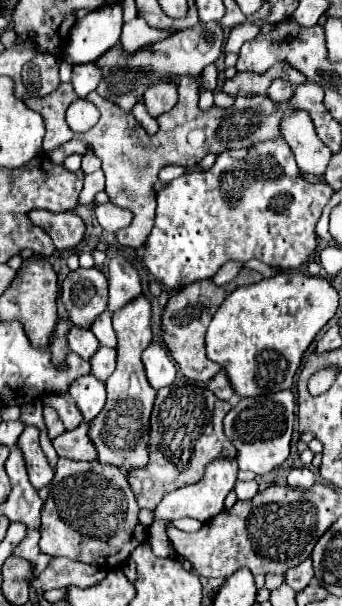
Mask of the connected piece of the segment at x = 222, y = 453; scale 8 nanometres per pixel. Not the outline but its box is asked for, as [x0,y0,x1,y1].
[126,378,236,510]

